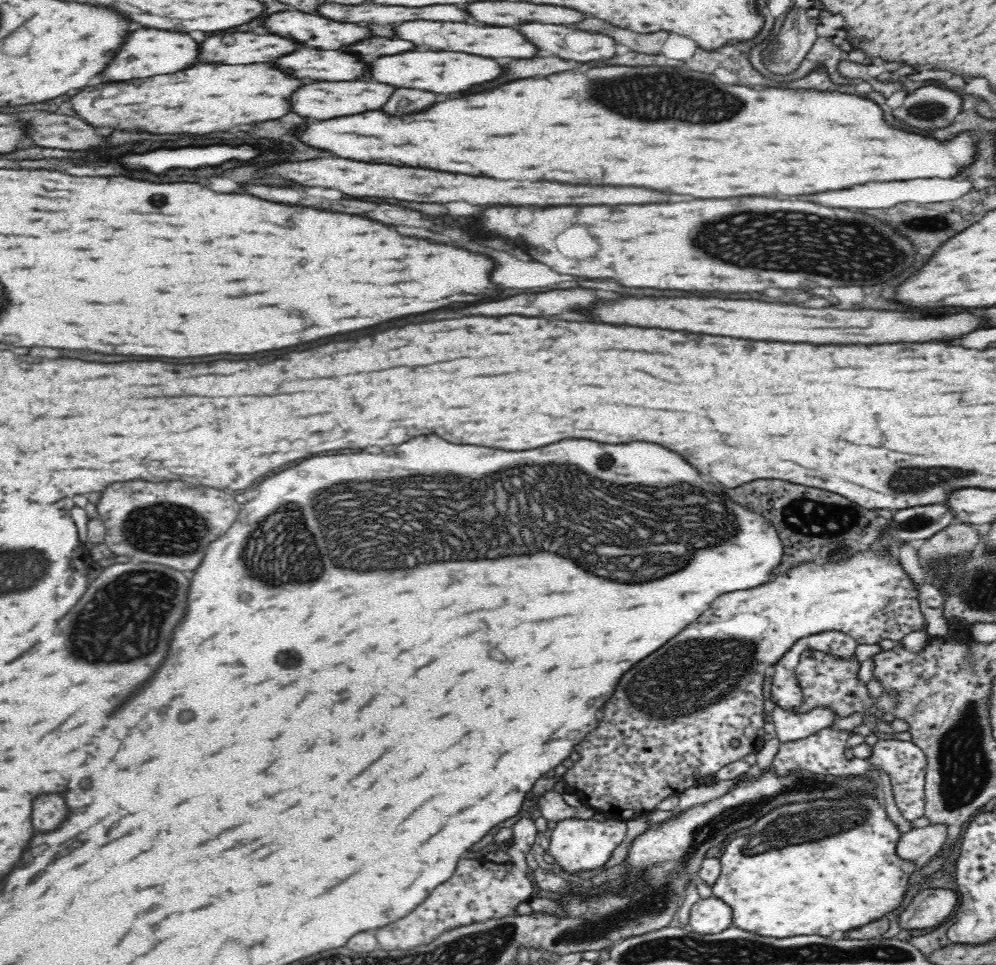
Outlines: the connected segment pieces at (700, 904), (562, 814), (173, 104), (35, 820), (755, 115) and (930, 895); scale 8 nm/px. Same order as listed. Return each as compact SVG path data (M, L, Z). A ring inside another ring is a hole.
M720 898L698 900L690 910L688 928L698 934L720 934L732 926L732 908Z
M548 790L540 796L532 796L532 800L536 800L538 812L546 818L546 820L554 820L560 822L564 818L580 818L580 820L590 820L596 812L592 808L588 808L586 804L582 804L580 808L572 808L562 800L562 794L558 794L556 790Z
M200 64L176 74L160 74L156 78L88 86L88 90L84 88L74 94L70 104L74 114L94 128L148 134L208 134L214 130L228 130L236 124L280 118L288 112L288 94L300 84L300 80L288 78L268 64Z
M38 794L32 800L32 826L36 830L52 830L66 814L66 804L58 794Z
M594 66L584 72L570 70L544 78L522 78L480 94L436 102L412 114L390 116L382 110L366 110L342 118L312 120L296 126L296 138L314 150L356 162L432 168L496 180L638 186L694 198L796 196L870 180L950 178L960 164L972 162L974 152L966 134L942 148L924 136L898 132L886 126L882 110L874 102L858 96L780 88L758 92L746 86L730 90L718 84L714 76L706 74L700 82L698 72L668 66Z
M948 890L918 892L898 914L898 928L906 932L914 928L936 928L950 916L954 906L958 904L960 904L958 892Z

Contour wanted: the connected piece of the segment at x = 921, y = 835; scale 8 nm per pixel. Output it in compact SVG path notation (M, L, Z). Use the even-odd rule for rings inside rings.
M930 824L926 828L910 830L902 834L896 842L896 856L900 860L912 862L916 868L922 868L932 860L934 854L944 846L946 840L946 826Z

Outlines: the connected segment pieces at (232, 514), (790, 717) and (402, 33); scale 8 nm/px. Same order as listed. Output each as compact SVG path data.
M118 482L104 490L98 512L108 528L104 544L116 556L194 572L202 564L208 542L224 534L236 520L240 504L230 494L208 486L190 488L184 482Z
M776 706L774 710L774 724L776 724L776 734L780 742L790 742L790 740L800 740L810 734L814 734L820 728L832 726L834 722L840 720L840 714L832 710L830 706L814 706L808 712L802 714L792 714Z
M402 22L392 26L392 32L396 38L408 40L418 48L426 50L444 50L444 52L466 52L474 56L484 58L532 58L536 54L536 48L526 42L514 28L496 28L496 26L476 26L476 24L464 24L464 22Z

